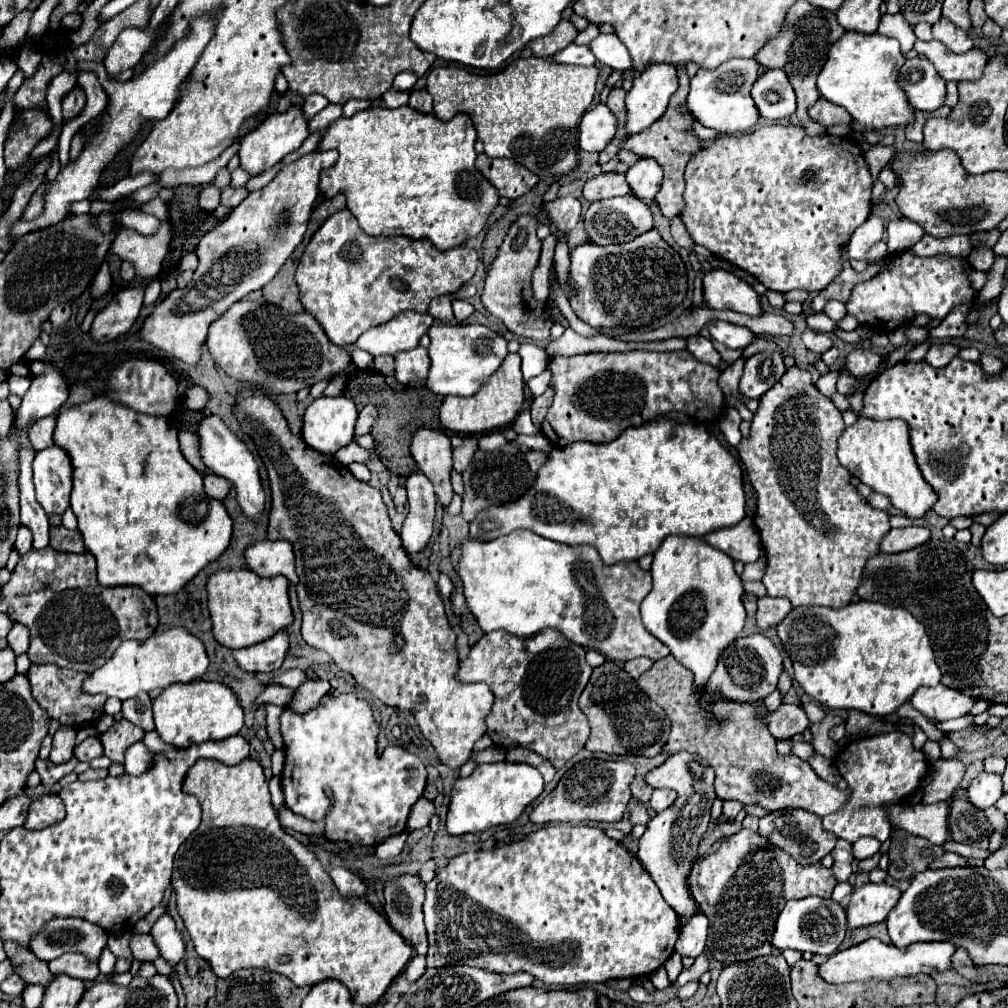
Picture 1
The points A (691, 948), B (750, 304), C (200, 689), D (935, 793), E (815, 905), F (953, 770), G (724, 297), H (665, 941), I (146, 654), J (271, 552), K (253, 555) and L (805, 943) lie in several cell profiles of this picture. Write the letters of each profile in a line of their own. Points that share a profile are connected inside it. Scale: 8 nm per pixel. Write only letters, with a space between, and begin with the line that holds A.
A
B G
C
D F
E L
H
I
J K

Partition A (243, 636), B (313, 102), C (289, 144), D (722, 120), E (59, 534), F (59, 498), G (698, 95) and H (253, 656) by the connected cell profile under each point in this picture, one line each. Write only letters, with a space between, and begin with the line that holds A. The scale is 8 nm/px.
A
B
C
D G
E
F
H

